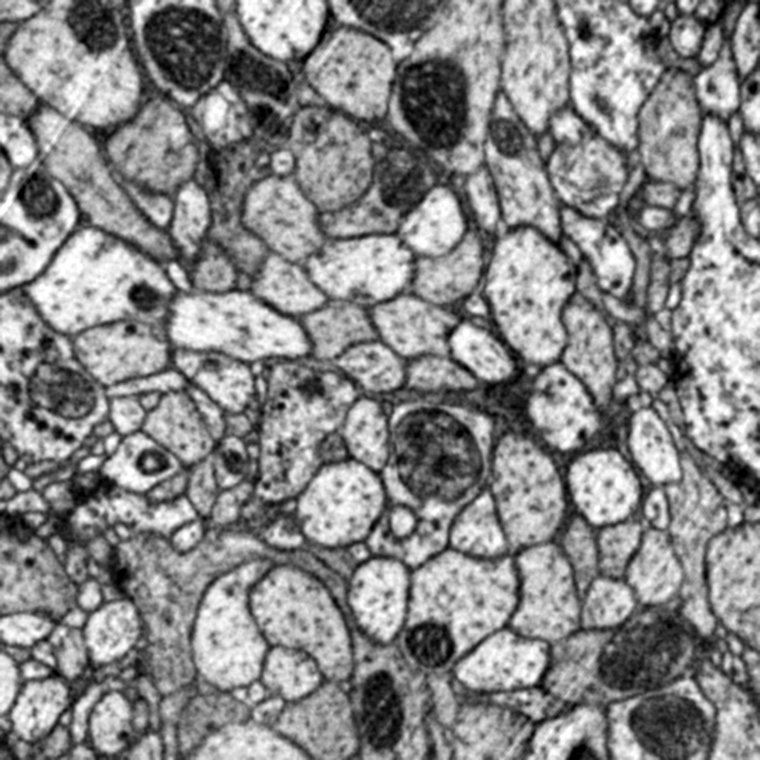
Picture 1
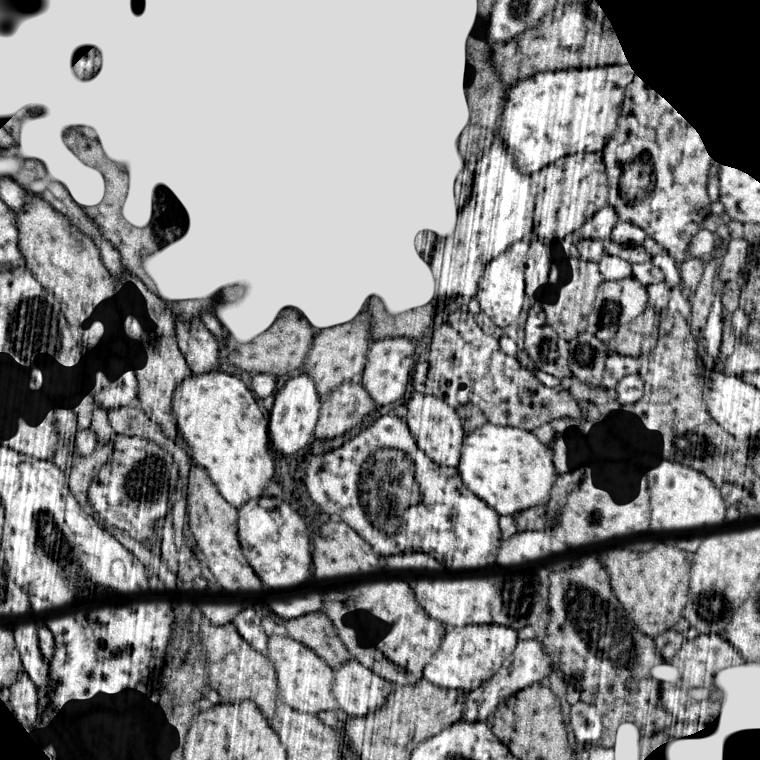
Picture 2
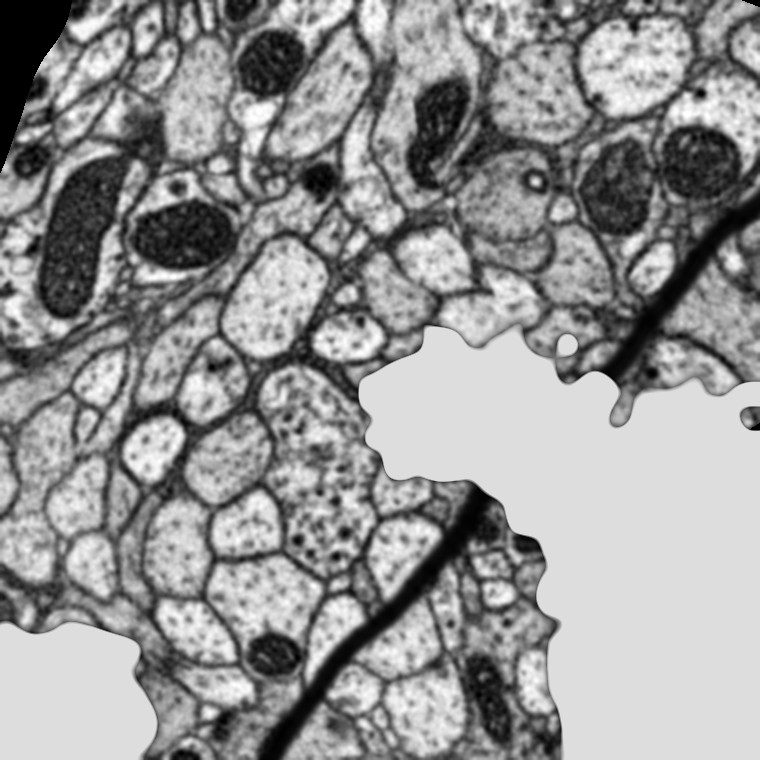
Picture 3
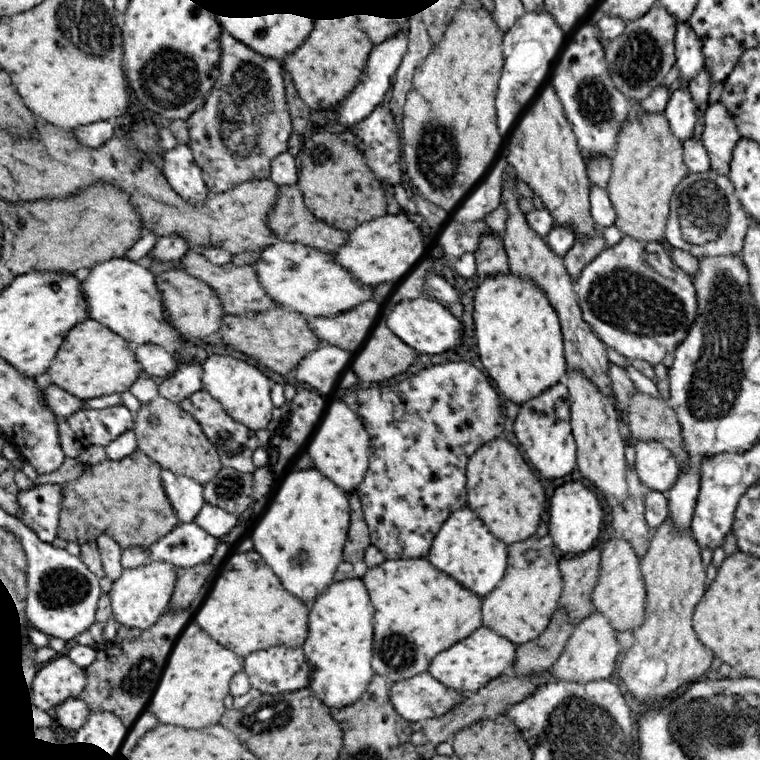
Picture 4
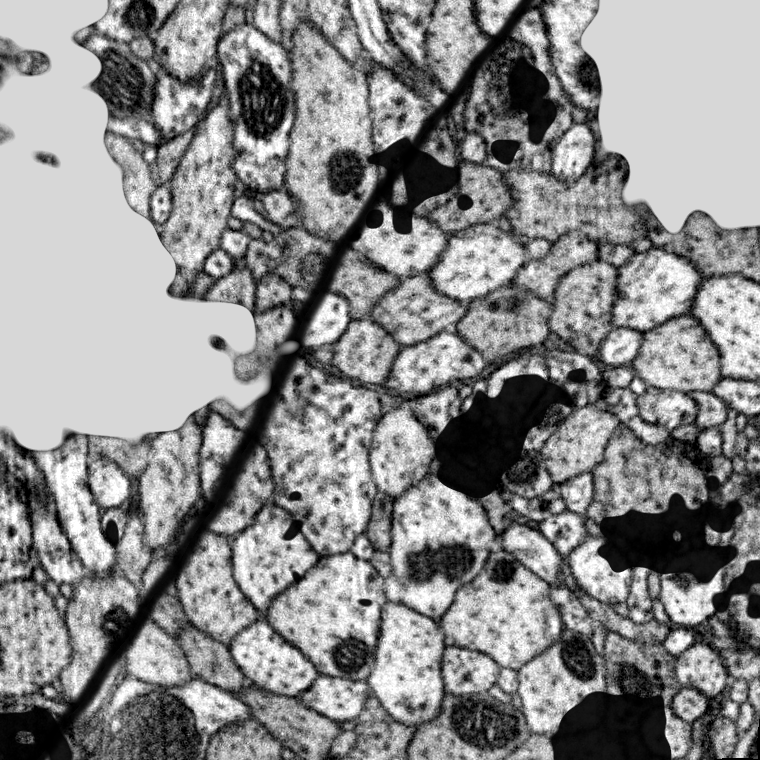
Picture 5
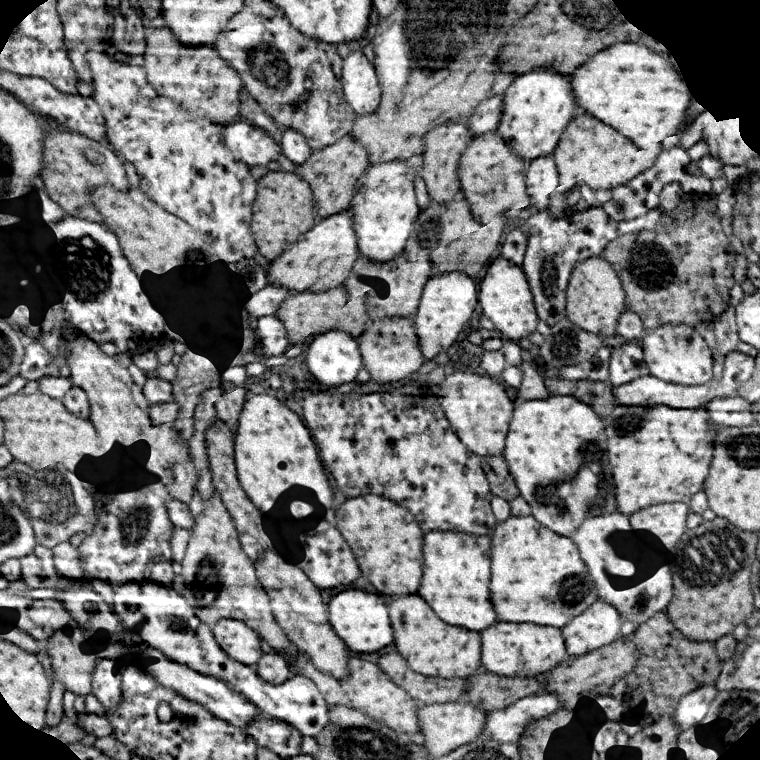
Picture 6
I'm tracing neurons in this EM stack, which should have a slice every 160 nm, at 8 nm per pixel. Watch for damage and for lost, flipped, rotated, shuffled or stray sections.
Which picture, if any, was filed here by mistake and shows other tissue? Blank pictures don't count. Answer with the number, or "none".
none

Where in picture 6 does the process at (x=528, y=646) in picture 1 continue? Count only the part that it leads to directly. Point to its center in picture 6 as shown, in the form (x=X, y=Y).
(x=507, y=650)

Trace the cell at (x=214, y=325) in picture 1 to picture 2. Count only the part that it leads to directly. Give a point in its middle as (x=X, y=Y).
(x=498, y=215)

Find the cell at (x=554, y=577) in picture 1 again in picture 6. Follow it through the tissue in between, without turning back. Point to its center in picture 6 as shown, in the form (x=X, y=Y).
(x=429, y=647)

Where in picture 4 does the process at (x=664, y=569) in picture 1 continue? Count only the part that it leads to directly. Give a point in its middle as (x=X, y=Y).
(x=620, y=593)

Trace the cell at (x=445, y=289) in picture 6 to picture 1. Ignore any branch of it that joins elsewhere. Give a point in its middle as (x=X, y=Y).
(x=373, y=364)

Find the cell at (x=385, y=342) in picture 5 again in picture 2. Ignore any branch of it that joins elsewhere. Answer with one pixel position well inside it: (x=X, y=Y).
(x=340, y=412)

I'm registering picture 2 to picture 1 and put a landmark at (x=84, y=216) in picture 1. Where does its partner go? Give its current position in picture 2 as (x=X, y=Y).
(x=499, y=69)

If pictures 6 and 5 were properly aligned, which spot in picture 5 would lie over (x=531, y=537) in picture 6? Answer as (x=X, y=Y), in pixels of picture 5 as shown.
(x=364, y=589)

